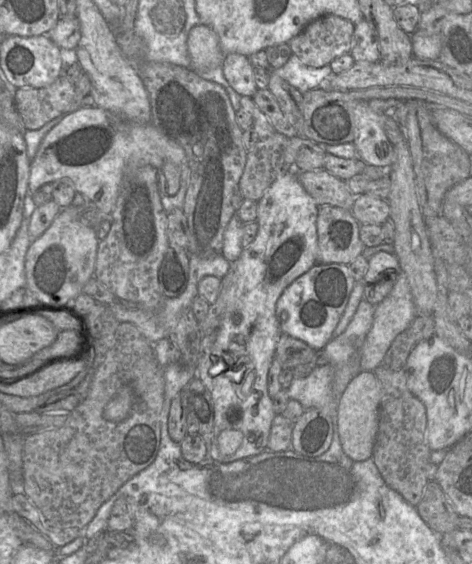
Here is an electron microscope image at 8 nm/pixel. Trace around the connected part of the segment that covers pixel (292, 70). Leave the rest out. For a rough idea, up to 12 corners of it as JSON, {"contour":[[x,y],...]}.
{"contour":[[292,54],[270,73],[302,94],[321,87],[333,76],[329,65],[304,65]]}

